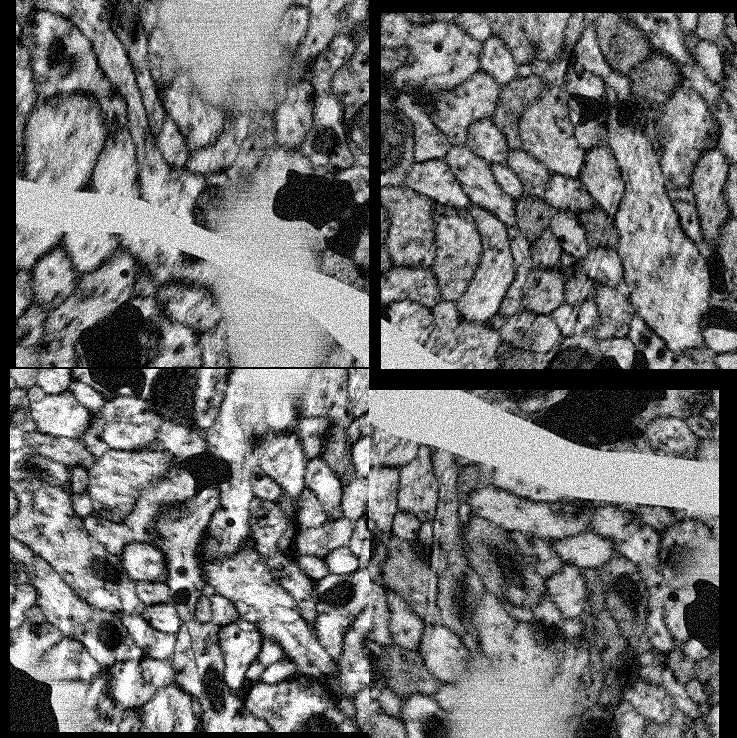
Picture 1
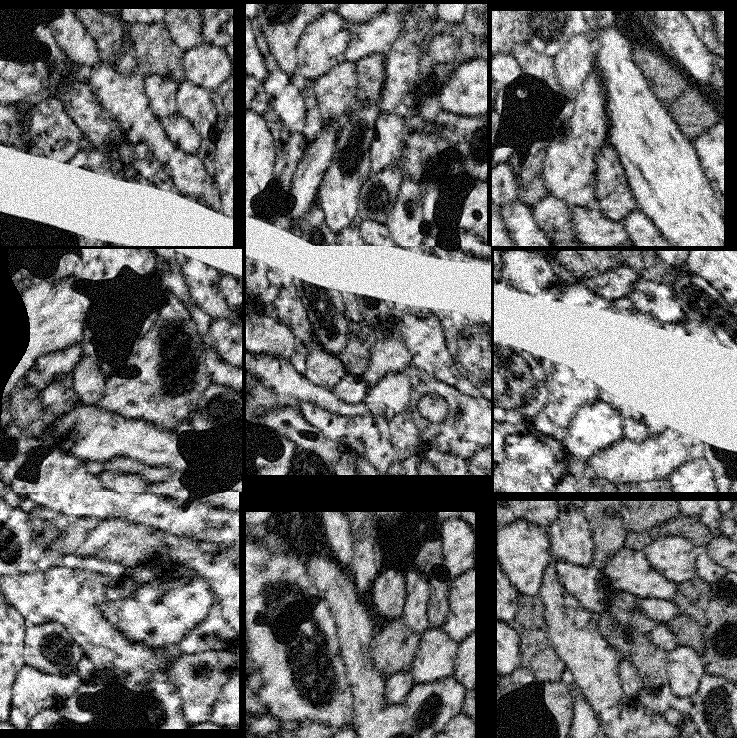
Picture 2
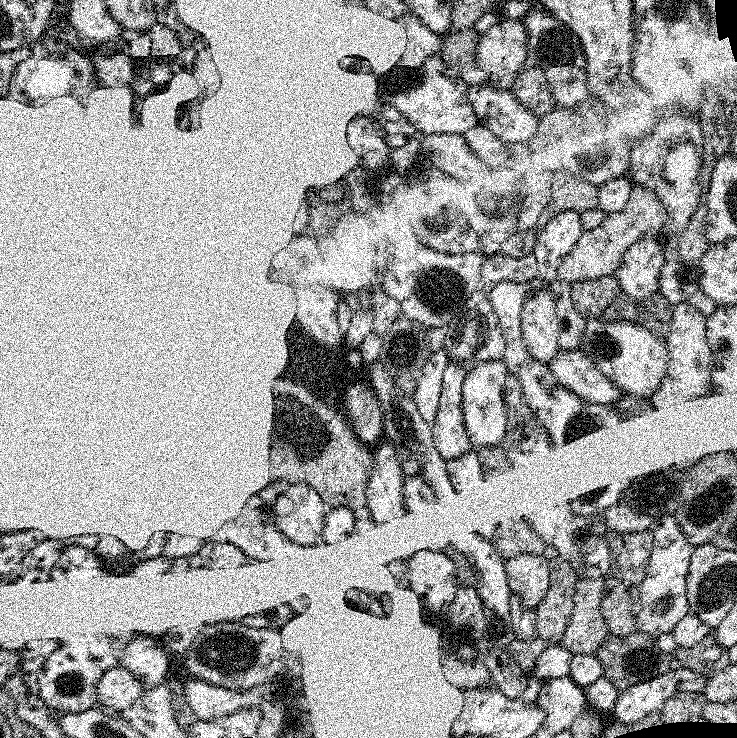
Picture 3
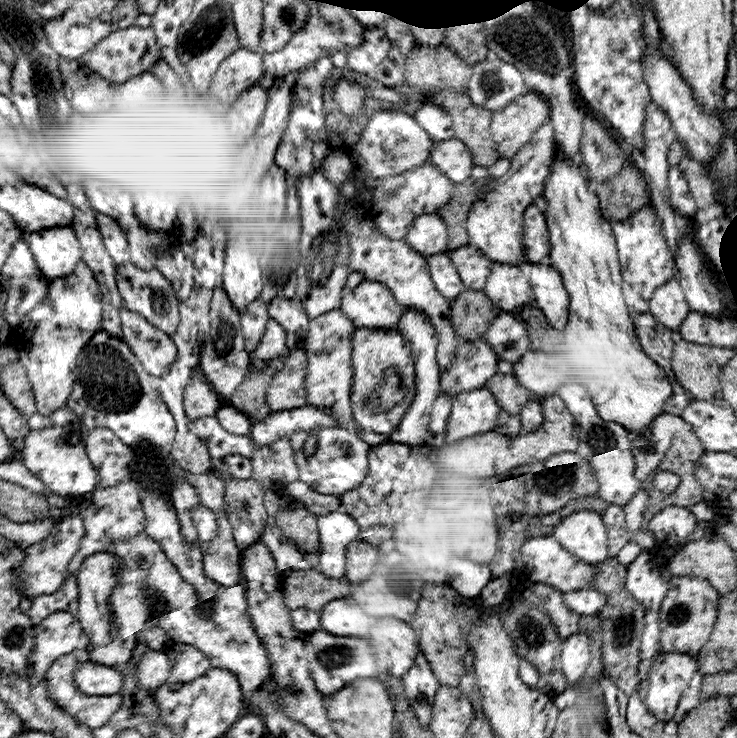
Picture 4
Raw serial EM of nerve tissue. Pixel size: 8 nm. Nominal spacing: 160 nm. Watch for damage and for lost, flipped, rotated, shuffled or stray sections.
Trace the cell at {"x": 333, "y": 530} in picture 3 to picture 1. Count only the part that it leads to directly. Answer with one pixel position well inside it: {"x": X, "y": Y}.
{"x": 239, "y": 641}

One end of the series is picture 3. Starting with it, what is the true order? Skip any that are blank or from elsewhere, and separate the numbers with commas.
3, 2, 4, 1

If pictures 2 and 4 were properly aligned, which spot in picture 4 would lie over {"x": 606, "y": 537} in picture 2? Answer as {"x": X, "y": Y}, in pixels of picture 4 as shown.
{"x": 512, "y": 518}

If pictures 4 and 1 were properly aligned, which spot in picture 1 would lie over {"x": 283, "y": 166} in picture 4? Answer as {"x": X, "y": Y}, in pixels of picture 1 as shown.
{"x": 333, "y": 72}

